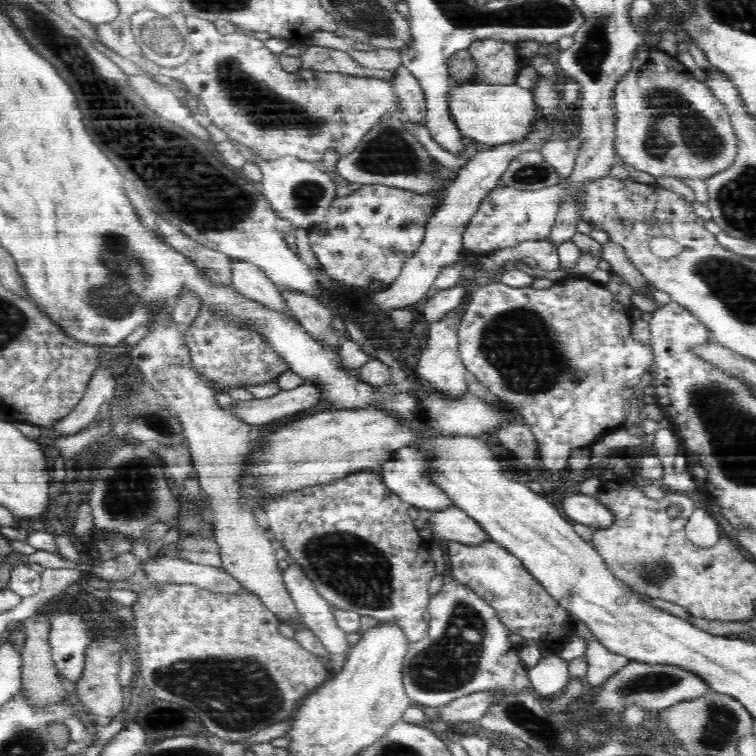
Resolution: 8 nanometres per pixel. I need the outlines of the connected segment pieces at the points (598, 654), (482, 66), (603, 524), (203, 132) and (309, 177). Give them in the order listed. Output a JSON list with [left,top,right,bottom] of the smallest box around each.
[[576,621,629,687],[469,40,520,84],[562,493,616,529],[131,76,212,141],[253,156,337,229]]

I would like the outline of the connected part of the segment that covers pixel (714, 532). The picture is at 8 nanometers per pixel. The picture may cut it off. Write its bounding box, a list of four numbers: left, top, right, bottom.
[685,508,722,548]

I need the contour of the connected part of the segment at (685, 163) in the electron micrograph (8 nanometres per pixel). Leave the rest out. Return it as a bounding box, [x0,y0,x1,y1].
[610,44,736,178]

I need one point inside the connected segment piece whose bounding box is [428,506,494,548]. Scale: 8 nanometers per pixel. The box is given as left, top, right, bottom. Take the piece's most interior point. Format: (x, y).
(456, 525)

